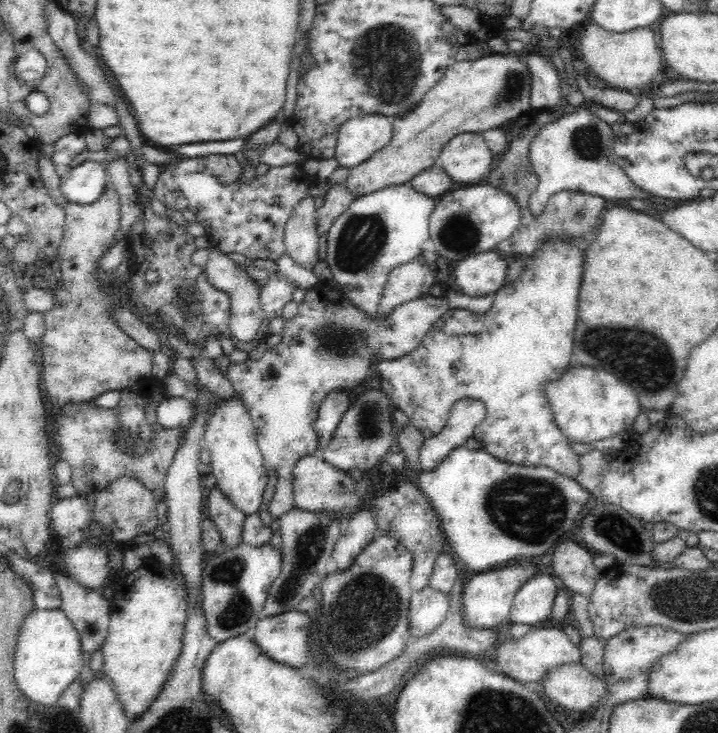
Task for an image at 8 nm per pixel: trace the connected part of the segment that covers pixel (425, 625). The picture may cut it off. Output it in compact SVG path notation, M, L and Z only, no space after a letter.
M426 586L422 590L409 591L410 606L408 626L411 636L424 637L444 622L450 611L449 594Z

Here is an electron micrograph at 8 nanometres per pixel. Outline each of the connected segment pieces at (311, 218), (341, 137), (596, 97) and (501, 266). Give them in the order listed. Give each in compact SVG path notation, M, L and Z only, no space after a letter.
M314 197L302 198L284 228L287 254L303 268L313 270L319 260L319 236L315 222Z
M383 114L360 115L340 126L334 158L339 166L353 166L368 160L392 140L391 118Z
M576 72L574 80L585 97L587 104L601 105L616 110L620 114L632 110L639 99L639 93L612 87L599 89L592 86L588 79Z
M493 249L458 260L452 268L452 280L458 288L468 296L478 297L494 295L505 285L508 265L504 255Z

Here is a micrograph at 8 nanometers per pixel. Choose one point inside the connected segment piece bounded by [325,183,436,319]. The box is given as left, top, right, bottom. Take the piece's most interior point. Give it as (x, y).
(378, 231)

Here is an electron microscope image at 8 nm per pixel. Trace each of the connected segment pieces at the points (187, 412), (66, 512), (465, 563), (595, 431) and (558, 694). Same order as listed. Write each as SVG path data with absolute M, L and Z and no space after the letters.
M167 397L156 408L156 421L166 428L190 426L196 414L195 402L190 397Z
M86 496L55 499L49 510L49 520L57 536L70 536L73 532L87 526L90 500Z
M452 448L447 458L434 470L419 474L418 486L435 510L446 547L459 564L473 572L504 566L508 560L538 559L566 536L575 533L576 516L592 494L578 481L546 466L520 466L503 462L484 449Z
M569 365L560 379L546 386L546 399L564 436L570 441L584 444L628 430L642 411L636 390L620 382L616 376L608 376L608 372L590 366Z
M581 663L551 668L540 682L548 698L566 710L588 711L605 695L605 677L597 678Z

